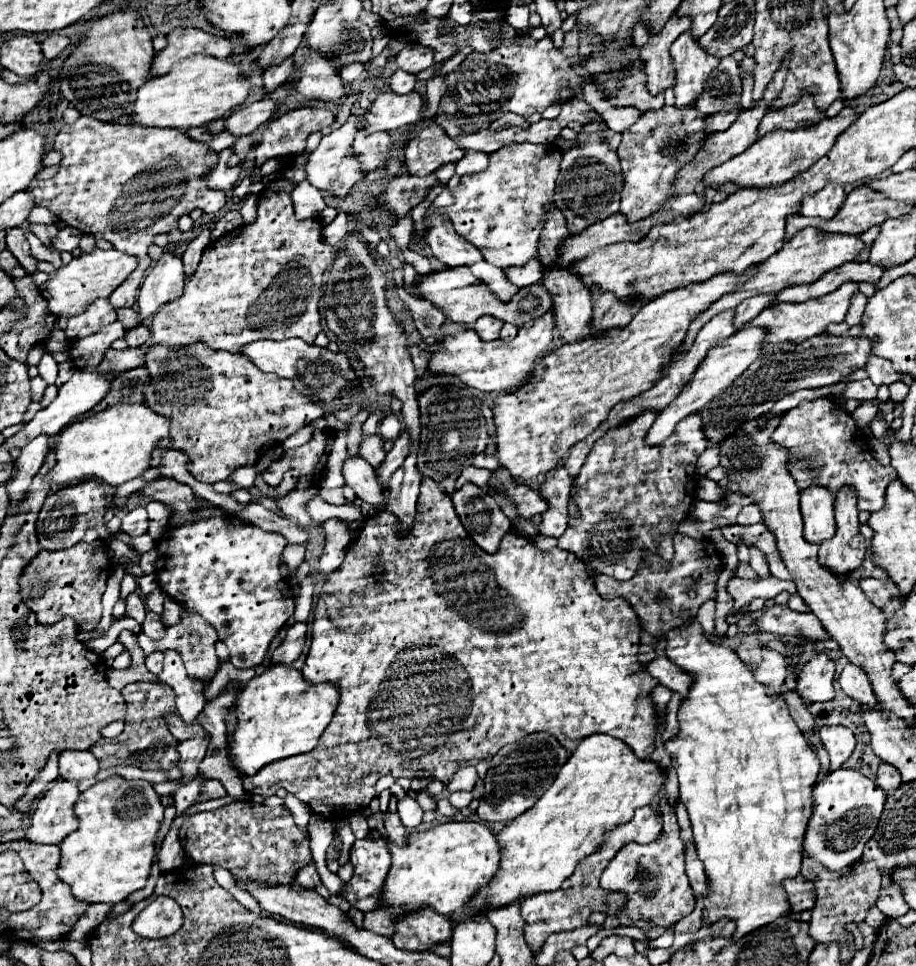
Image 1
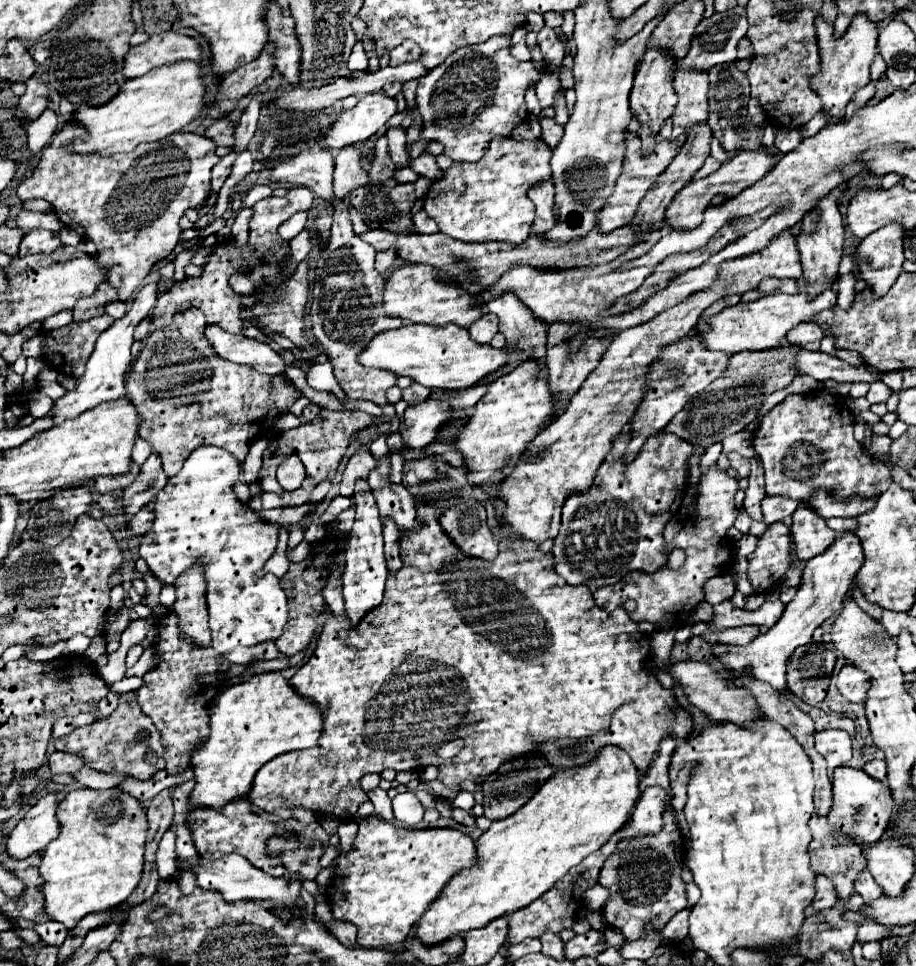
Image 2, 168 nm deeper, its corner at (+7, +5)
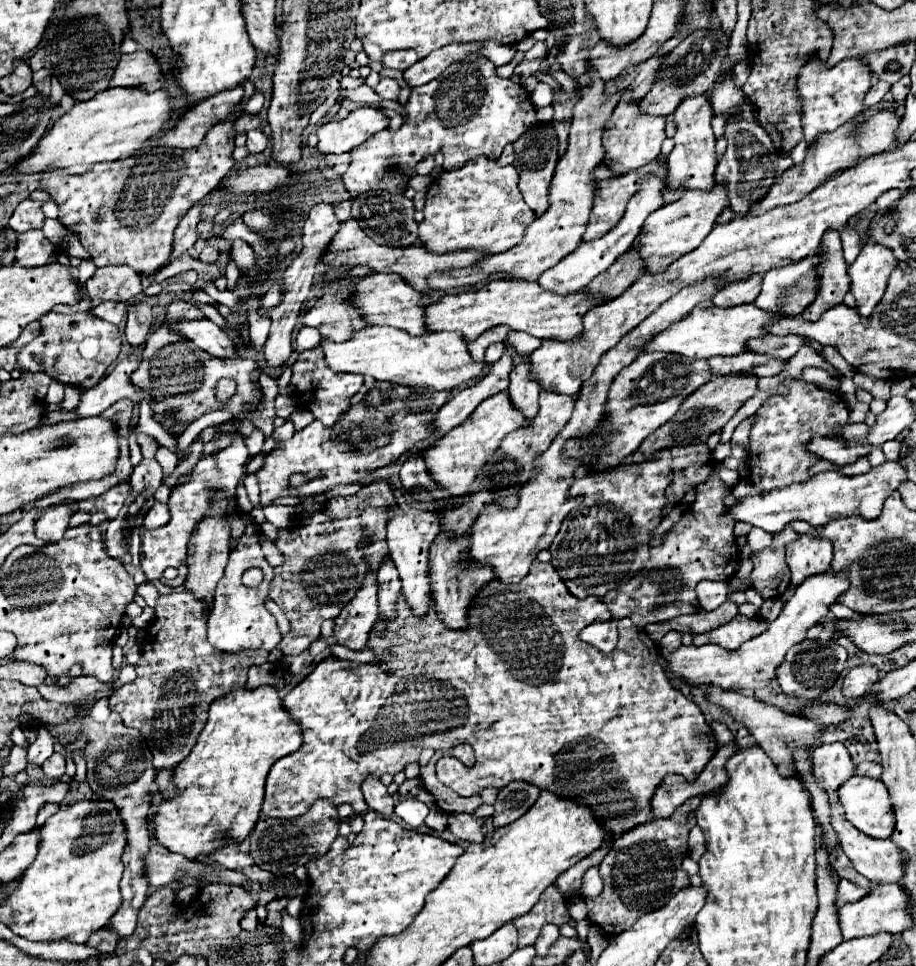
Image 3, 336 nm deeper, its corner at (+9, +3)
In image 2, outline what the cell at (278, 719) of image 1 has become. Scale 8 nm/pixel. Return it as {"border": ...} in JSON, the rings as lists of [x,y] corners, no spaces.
{"border":[[[261,672],[253,674],[249,680],[233,684],[225,688],[211,704],[209,708],[211,718],[211,736],[199,752],[195,752],[191,760],[191,768],[195,772],[197,786],[191,792],[191,808],[223,808],[223,804],[247,796],[253,776],[259,766],[269,762],[271,758],[291,752],[291,750],[303,750],[311,748],[321,730],[323,730],[323,716],[321,706],[315,704],[311,698],[301,696],[287,678],[281,676],[281,672]]]}

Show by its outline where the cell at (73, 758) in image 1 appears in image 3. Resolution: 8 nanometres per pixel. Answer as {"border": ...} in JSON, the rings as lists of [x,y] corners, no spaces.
{"border":[[[55,752],[51,758],[47,758],[45,764],[43,764],[43,772],[47,776],[53,776],[53,778],[63,776],[65,774],[65,758],[63,758],[63,754]]]}

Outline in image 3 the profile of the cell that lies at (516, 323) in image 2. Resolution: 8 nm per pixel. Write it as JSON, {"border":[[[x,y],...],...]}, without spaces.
{"border":[[[513,354],[513,362],[515,362],[515,368],[511,374],[509,398],[513,406],[517,406],[517,410],[525,416],[525,426],[529,426],[531,420],[537,416],[537,410],[539,410],[537,398],[541,390],[529,374],[529,358],[519,358],[517,354]]]}

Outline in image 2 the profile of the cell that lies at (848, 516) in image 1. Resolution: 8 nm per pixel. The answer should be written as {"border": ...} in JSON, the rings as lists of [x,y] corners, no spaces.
{"border":[[[843,532],[833,540],[833,544],[823,552],[807,560],[803,580],[797,588],[795,600],[787,604],[779,622],[767,630],[765,634],[757,636],[749,646],[713,646],[713,654],[717,654],[723,662],[723,668],[731,670],[735,676],[741,674],[743,668],[751,668],[751,674],[771,686],[779,688],[785,684],[787,676],[787,662],[797,646],[811,642],[815,628],[819,628],[827,618],[835,616],[837,610],[843,606],[847,592],[851,590],[853,578],[863,564],[863,548],[859,538],[853,532]]]}

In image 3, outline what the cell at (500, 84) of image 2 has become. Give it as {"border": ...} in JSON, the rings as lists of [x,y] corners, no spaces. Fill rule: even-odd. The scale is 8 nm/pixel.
{"border":[[[467,58],[465,62],[449,66],[437,80],[413,88],[403,108],[405,122],[399,130],[385,132],[387,136],[375,134],[351,152],[351,164],[341,178],[351,198],[369,190],[403,194],[415,164],[437,152],[443,154],[447,170],[457,170],[465,166],[469,158],[477,156],[497,160],[503,148],[523,134],[525,118],[533,110],[533,104],[521,84],[513,84],[509,78],[499,78],[495,74],[493,62],[485,62],[485,58]],[[395,158],[401,164],[381,164],[381,160]]]}

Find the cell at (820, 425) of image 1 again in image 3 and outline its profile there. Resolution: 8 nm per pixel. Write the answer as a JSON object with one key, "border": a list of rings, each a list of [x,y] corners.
{"border":[[[789,384],[785,394],[771,394],[763,406],[755,414],[755,424],[751,428],[751,450],[749,450],[749,464],[751,464],[751,484],[757,490],[773,490],[777,486],[789,486],[795,482],[809,480],[809,466],[817,462],[813,454],[805,454],[805,442],[813,434],[829,434],[831,428],[837,424],[847,424],[849,410],[843,398],[837,392],[821,390],[819,386],[811,384],[813,390],[809,394],[801,394],[801,386]]]}

